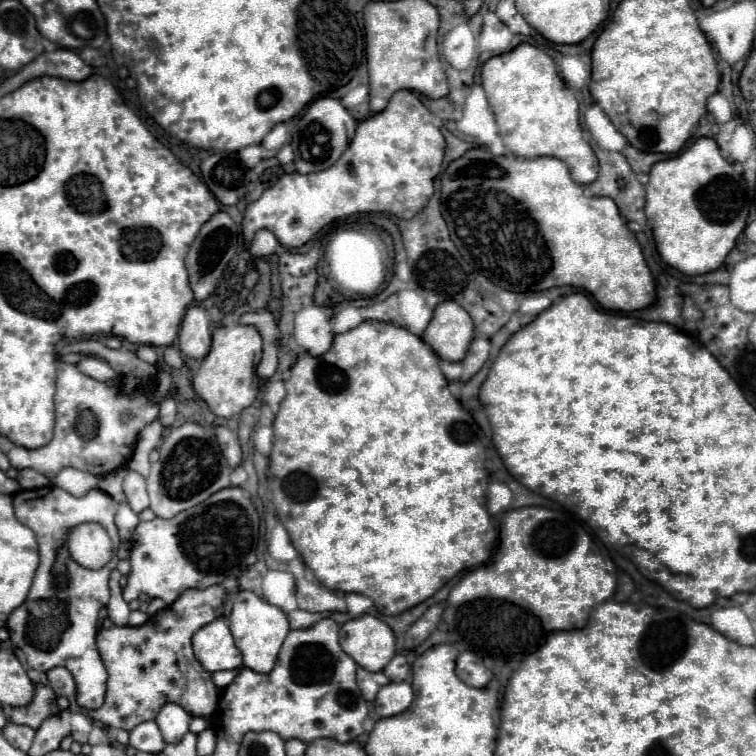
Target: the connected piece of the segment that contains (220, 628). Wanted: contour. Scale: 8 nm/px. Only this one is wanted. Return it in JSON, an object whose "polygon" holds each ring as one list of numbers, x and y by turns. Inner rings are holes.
{"polygon":[[217,618,195,632,193,650,207,672,241,668,241,652,237,650,223,618]]}

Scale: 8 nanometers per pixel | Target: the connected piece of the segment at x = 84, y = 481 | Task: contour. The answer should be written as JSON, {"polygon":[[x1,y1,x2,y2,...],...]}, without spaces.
{"polygon":[[65,468,61,470,53,480,51,480,55,486,75,494,75,496,81,496,85,492,89,492,91,488,97,488,97,478,89,472,81,472,77,468]]}

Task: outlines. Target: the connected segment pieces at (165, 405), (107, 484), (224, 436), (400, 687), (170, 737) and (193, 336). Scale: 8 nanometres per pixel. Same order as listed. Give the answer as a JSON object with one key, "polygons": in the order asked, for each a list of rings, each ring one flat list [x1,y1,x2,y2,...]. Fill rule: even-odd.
{"polygons":[[[165,398,159,406,159,420,163,422,163,426,171,426,175,422,175,414,177,414,177,402,173,398]],[[123,466,121,470,115,470,113,474,105,474,99,478,99,488,109,494,115,502,127,502,125,492,123,492,123,478,127,474,127,468]],[[215,426,215,438,221,446,221,454,225,454,225,460,231,468,237,468,241,464,241,446,237,440,237,434,231,432,225,426]],[[389,682,375,698,375,710,379,716,395,716,409,708,413,702,413,688,409,682]],[[165,704,161,708,161,712,157,714,155,718,165,742,179,742,185,732,189,732,189,722,191,722,191,716,179,706,179,704]],[[191,306,179,330,179,348,185,356,203,358,211,346,209,316,201,306]]]}

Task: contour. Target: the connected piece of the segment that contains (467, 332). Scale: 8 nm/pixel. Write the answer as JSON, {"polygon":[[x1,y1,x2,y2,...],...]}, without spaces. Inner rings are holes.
{"polygon":[[455,300,439,302,421,338,441,360,459,362,465,358,465,352,471,344,473,320]]}

